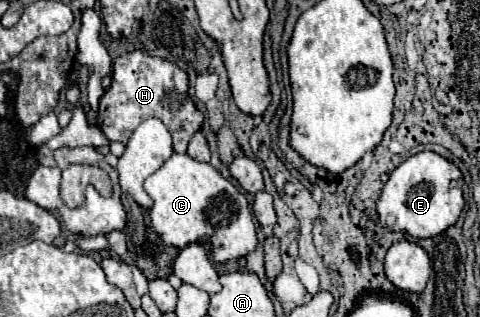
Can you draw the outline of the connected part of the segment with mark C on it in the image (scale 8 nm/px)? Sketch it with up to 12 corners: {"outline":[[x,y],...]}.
{"outline":[[188,154],[146,178],[164,244],[254,252],[248,194]]}

